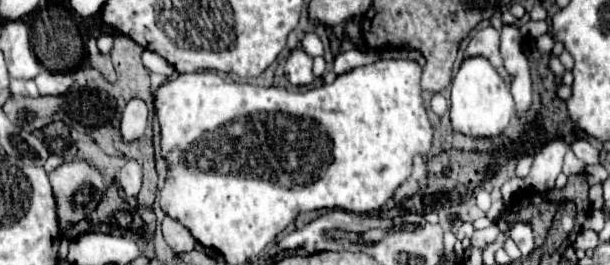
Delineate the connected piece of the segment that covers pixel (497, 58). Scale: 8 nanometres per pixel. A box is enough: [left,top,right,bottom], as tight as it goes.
[464,28,510,84]

